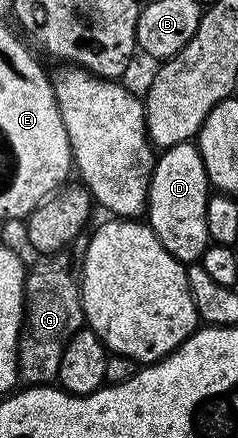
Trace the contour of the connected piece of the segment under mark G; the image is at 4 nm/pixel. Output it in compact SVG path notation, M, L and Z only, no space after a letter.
M87 235L74 238L62 250L41 255L36 265L27 269L24 278L24 328L20 331L18 366L20 378L28 386L48 386L60 375L62 354L70 338L85 327L80 286Z

